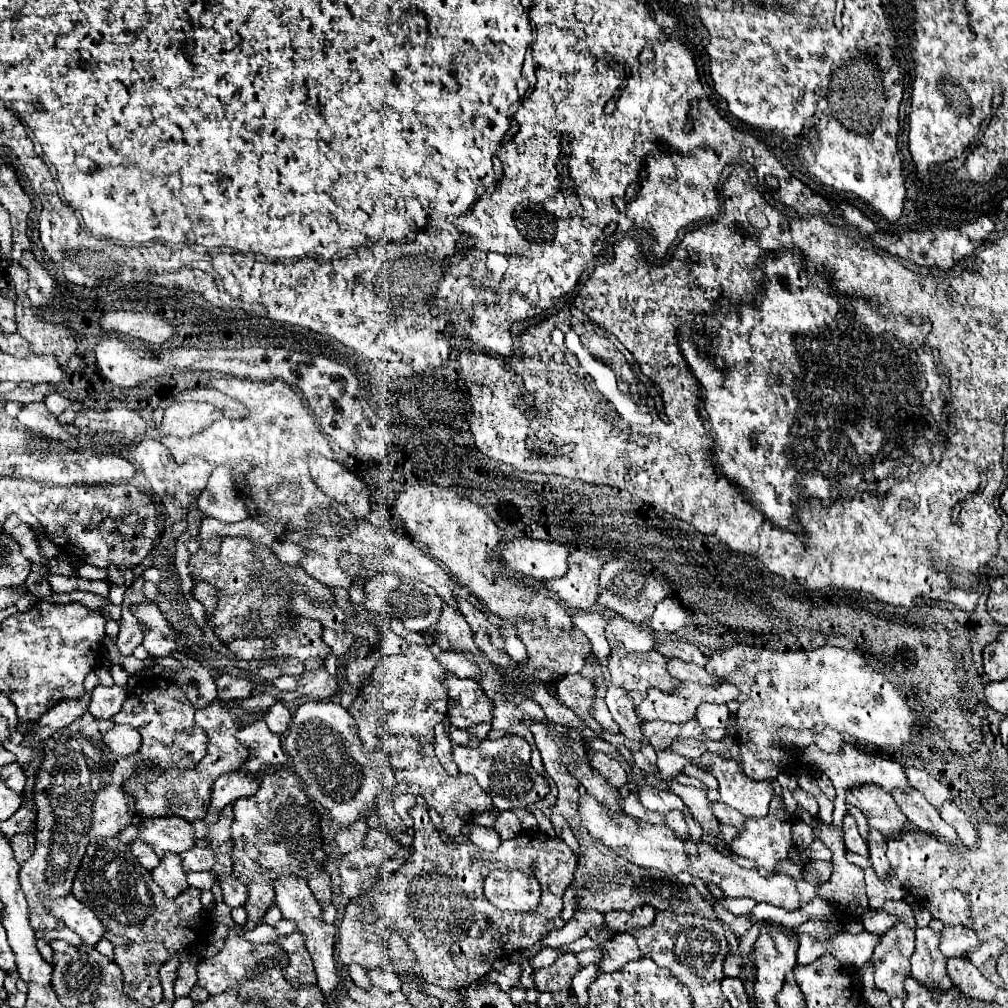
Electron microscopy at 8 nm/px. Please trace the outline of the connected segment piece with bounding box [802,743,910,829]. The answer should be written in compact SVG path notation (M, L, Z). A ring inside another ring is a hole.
M812 743L810 747L804 749L802 753L802 759L810 765L814 765L818 771L822 771L824 775L828 775L828 779L832 781L834 789L836 789L836 797L834 800L834 810L832 815L832 823L836 829L842 825L842 820L847 814L847 804L845 793L848 787L854 787L854 785L862 785L864 781L870 781L870 783L876 783L880 787L884 787L888 793L892 789L902 789L906 791L910 787L910 783L906 781L906 773L904 773L904 767L896 761L890 761L890 759L882 759L878 755L870 755L870 753L864 753L860 749L856 749L854 745L850 743L842 743L842 751L836 755L836 753L826 753L822 749L818 749L816 743Z

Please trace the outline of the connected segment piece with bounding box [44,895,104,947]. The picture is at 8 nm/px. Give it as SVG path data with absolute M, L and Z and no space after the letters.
M44 897L46 907L60 917L66 927L70 927L74 933L78 933L82 937L84 945L96 945L104 939L104 925L102 921L96 917L96 913L92 909L88 909L84 903L80 903L78 899L64 897L64 899L48 899Z

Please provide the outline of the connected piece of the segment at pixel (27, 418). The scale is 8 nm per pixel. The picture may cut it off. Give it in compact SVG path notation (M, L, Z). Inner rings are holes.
M36 401L36 403L24 405L20 409L20 413L18 413L18 421L26 429L38 431L38 433L42 433L42 435L47 437L54 437L54 439L66 439L68 437L68 429L58 423L56 415L52 415L48 411L44 401Z

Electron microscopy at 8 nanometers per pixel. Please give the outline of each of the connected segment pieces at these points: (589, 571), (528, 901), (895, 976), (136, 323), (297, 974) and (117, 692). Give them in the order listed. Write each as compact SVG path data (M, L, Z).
M576 549L568 557L568 571L564 577L548 581L544 589L552 591L566 609L590 609L598 595L598 573L604 559L588 549Z
M492 871L484 879L486 899L502 911L534 911L540 903L541 886L536 877L520 871Z
M898 923L888 929L878 945L874 947L874 961L876 961L876 987L880 989L896 989L904 987L904 981L910 977L910 955L914 951L914 931L906 923Z
M114 311L102 315L98 325L102 333L126 335L126 339L142 345L160 345L174 335L174 327L170 327L162 317L152 313Z
M290 933L280 937L276 944L288 953L288 965L282 969L288 983L298 985L316 985L316 973L310 955L304 947L304 937L300 933Z
M98 685L92 693L88 713L92 713L94 717L100 717L100 719L109 719L120 711L124 701L126 701L126 689L124 687L118 687L118 685L102 687L102 685Z

